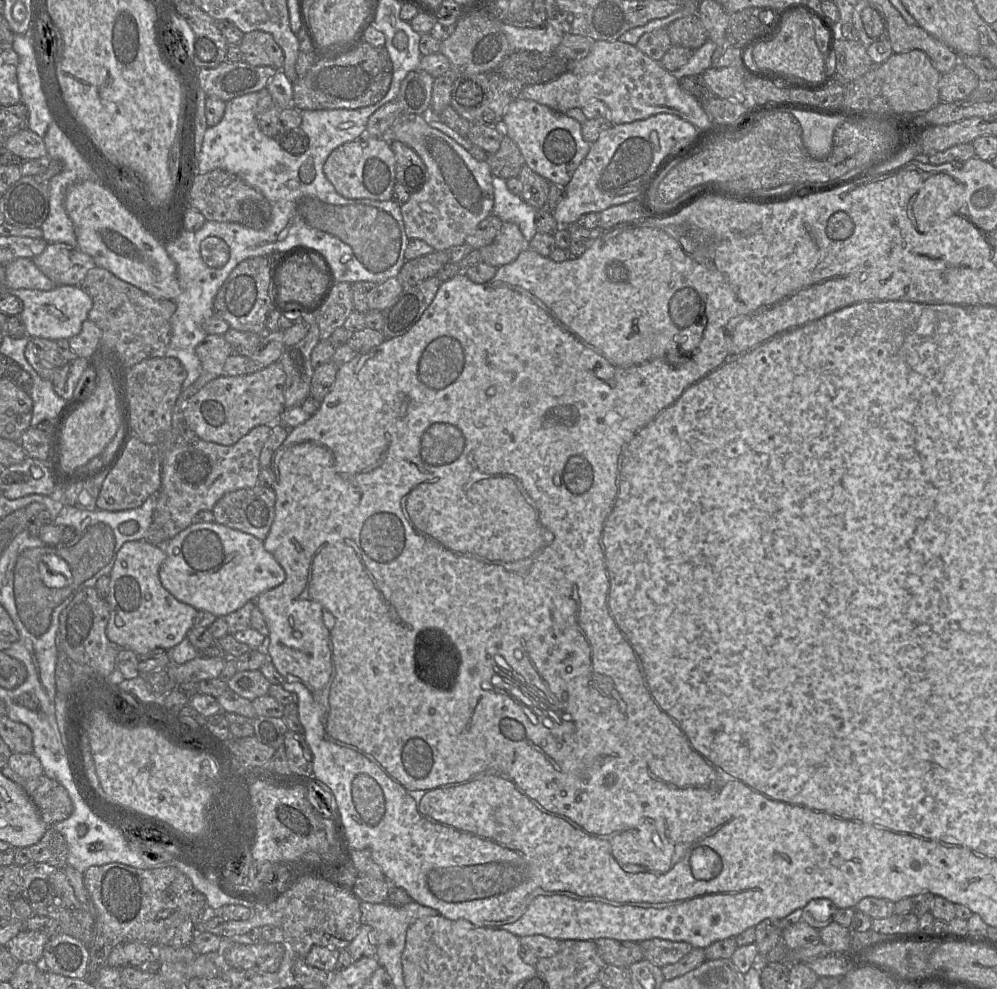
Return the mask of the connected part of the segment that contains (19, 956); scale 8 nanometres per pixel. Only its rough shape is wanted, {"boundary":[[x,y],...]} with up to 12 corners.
{"boundary":[[21,931],[5,946],[19,963],[42,964],[49,936]]}

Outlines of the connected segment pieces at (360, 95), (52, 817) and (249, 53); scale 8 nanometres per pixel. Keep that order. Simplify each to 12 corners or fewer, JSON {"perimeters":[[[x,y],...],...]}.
{"perimeters":[[[366,41],[293,82],[306,110],[372,106],[389,91],[387,49]],[[8,765],[2,774],[20,785],[47,826],[67,819],[67,790],[42,774],[23,778]],[[270,33],[244,34],[239,48],[252,66],[283,68],[283,50]]]}

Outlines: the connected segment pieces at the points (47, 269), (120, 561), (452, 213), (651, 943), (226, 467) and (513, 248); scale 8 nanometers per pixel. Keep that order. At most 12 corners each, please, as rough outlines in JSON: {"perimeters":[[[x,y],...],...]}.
{"perimeters":[[[48,243],[32,260],[56,286],[80,286],[89,254]],[[125,542],[106,635],[147,655],[178,645],[197,609],[161,584],[164,548]],[[424,116],[388,139],[427,169],[401,205],[407,237],[464,244],[492,214],[493,174]],[[659,938],[640,945],[644,959],[659,967],[693,949],[687,942]],[[271,426],[164,451],[165,541],[258,484]],[[504,222],[494,241],[479,249],[496,268],[529,248],[515,223]]]}

